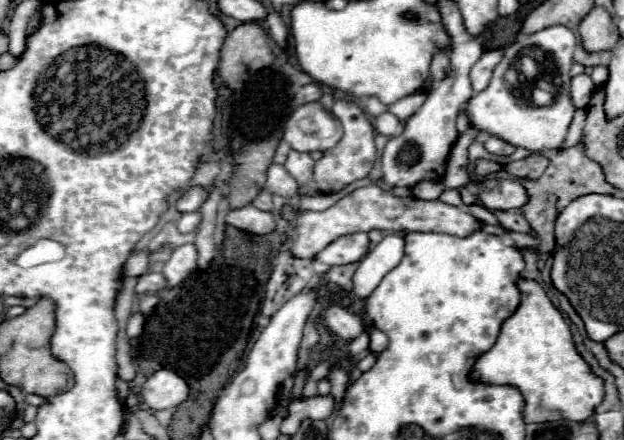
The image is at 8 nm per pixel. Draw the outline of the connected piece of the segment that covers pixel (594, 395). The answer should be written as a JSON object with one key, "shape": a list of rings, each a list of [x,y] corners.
{"shape":[[[521,278],[519,288],[521,304],[501,326],[497,344],[477,358],[477,364],[473,366],[473,380],[517,386],[527,402],[527,424],[541,424],[549,420],[573,420],[581,424],[589,420],[595,414],[595,408],[605,400],[605,382],[591,372],[591,366],[577,352],[569,324],[553,306],[541,284]]]}

